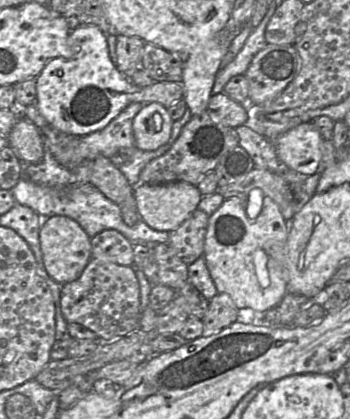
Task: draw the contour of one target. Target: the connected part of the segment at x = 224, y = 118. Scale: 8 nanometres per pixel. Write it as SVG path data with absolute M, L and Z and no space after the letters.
M225 93L211 96L207 112L213 121L233 128L245 125L248 119L246 106L234 101Z

